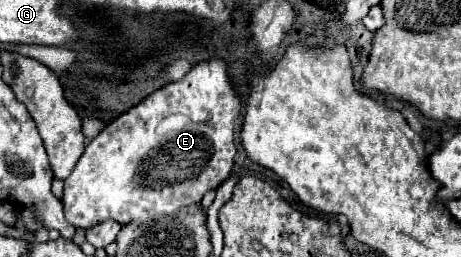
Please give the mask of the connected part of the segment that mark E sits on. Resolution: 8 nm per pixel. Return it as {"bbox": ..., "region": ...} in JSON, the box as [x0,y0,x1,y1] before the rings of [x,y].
{"bbox":[65,58,243,228],"region":[[[209,58],[199,62],[187,72],[185,78],[171,82],[117,120],[107,124],[87,146],[77,160],[71,176],[65,180],[65,218],[71,226],[91,228],[95,222],[117,220],[119,224],[129,222],[151,222],[161,216],[173,216],[183,206],[199,206],[201,198],[209,190],[217,190],[223,180],[233,172],[235,164],[235,128],[243,110],[243,98],[235,90],[229,76],[229,62],[225,58]]]}

